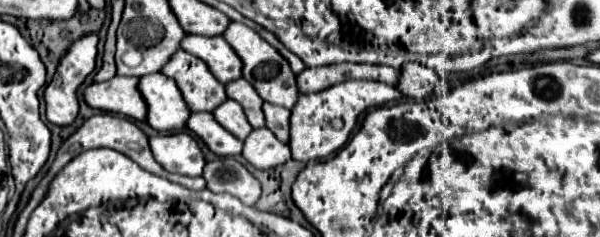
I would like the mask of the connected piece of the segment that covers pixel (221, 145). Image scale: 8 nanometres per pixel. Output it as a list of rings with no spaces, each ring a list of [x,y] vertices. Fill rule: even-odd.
[[[191,113],[187,119],[187,129],[193,131],[219,157],[239,155],[243,149],[243,143],[227,133],[227,129],[223,129],[211,113]]]

